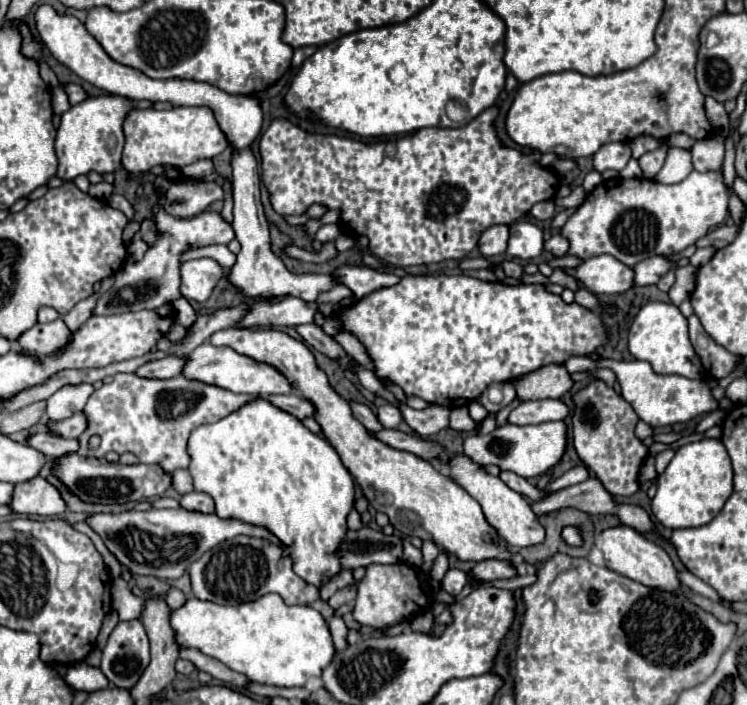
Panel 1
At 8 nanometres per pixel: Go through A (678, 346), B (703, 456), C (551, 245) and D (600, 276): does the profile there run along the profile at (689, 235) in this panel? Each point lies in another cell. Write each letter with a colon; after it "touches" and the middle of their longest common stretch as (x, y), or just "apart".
A: apart
B: apart
C: touches (567, 240)
D: touches (610, 255)

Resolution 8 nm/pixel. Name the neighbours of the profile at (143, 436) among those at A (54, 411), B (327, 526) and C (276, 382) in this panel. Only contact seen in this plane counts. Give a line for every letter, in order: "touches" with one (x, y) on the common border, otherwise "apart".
A: touches (87, 400)
B: touches (210, 422)
C: touches (217, 386)

